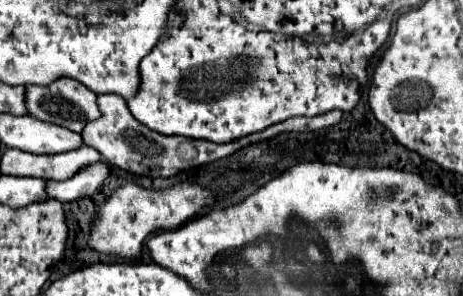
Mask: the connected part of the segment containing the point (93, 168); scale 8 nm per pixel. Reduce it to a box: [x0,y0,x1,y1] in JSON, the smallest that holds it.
[45,163,109,203]

